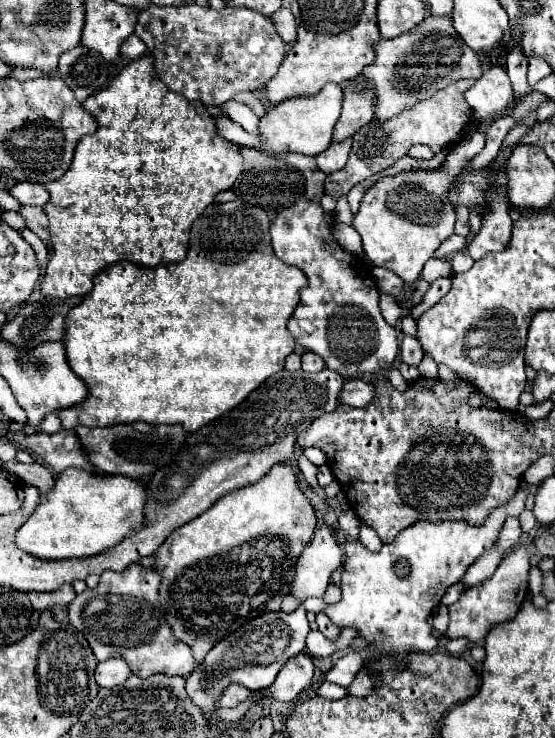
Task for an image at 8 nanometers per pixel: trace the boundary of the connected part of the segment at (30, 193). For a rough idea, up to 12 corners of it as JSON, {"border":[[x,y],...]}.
{"border":[[16,183],[10,189],[22,205],[44,207],[50,201],[44,185]]}

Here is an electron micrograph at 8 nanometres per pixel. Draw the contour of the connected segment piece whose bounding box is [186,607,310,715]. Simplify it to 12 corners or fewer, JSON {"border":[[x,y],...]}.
{"border":[[306,611],[264,613],[186,677],[202,713],[230,683],[274,683],[306,647]]}

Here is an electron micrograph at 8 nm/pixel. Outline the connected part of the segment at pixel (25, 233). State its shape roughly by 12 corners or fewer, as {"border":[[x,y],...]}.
{"border":[[22,229],[22,237],[32,245],[38,265],[48,263],[46,245],[30,233]]}

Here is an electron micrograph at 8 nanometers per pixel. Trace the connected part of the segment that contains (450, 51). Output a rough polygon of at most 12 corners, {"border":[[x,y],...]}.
{"border":[[428,15],[376,45],[362,71],[376,119],[424,101],[482,63],[452,27]]}

